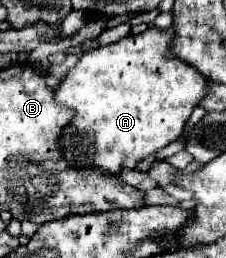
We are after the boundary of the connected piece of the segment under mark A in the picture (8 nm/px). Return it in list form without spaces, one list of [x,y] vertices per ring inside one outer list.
[[[149,27],[145,33],[127,35],[117,43],[83,53],[81,61],[69,71],[61,87],[55,91],[57,103],[77,111],[75,121],[63,131],[63,155],[67,163],[119,175],[123,169],[135,169],[139,161],[183,135],[191,111],[207,95],[207,77],[203,77],[203,73],[193,65],[171,57],[171,53],[167,53],[167,45],[171,45],[171,31]]]

